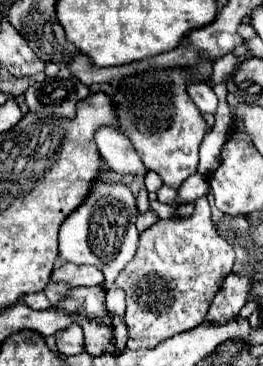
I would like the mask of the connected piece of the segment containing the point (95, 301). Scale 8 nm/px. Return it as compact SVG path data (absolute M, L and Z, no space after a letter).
M101 286L93 288L71 288L57 304L59 310L69 312L69 314L81 314L87 320L97 320L103 322L105 326L113 328L111 316L105 308L105 290Z

